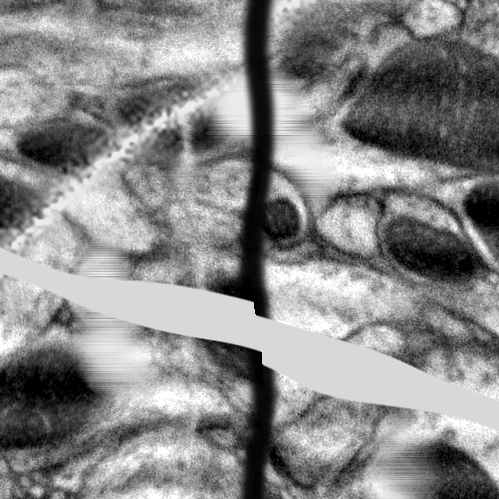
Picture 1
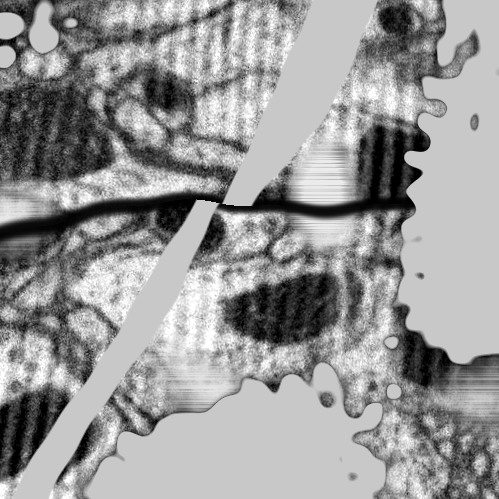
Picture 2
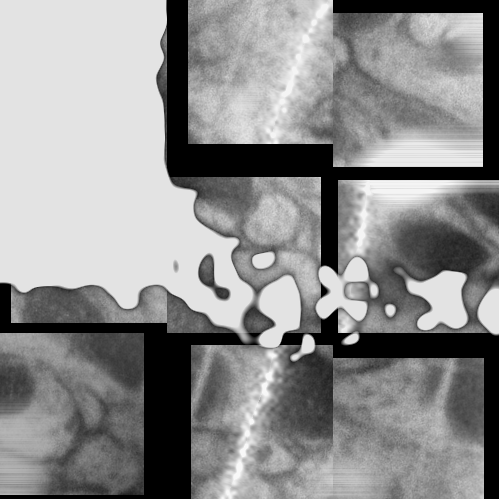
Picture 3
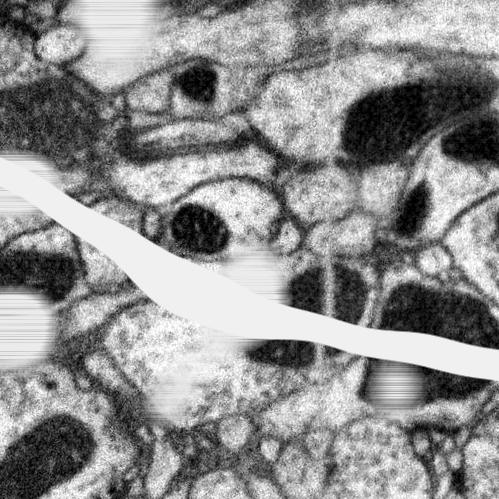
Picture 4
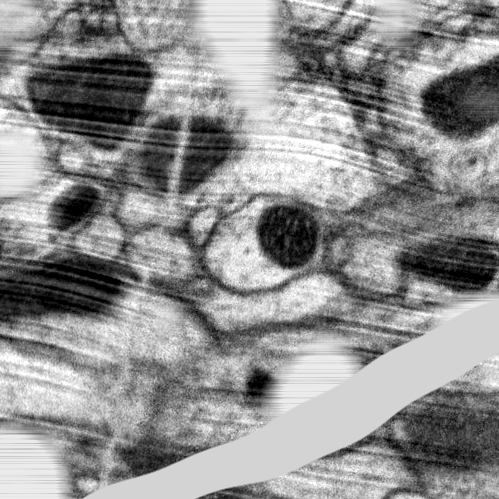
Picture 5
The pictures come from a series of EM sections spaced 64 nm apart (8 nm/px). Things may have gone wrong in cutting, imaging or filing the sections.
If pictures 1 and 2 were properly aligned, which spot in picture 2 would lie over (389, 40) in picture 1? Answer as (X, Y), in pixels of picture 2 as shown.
(82, 78)

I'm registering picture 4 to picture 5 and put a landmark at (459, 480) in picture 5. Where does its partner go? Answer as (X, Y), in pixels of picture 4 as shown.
(14, 84)

